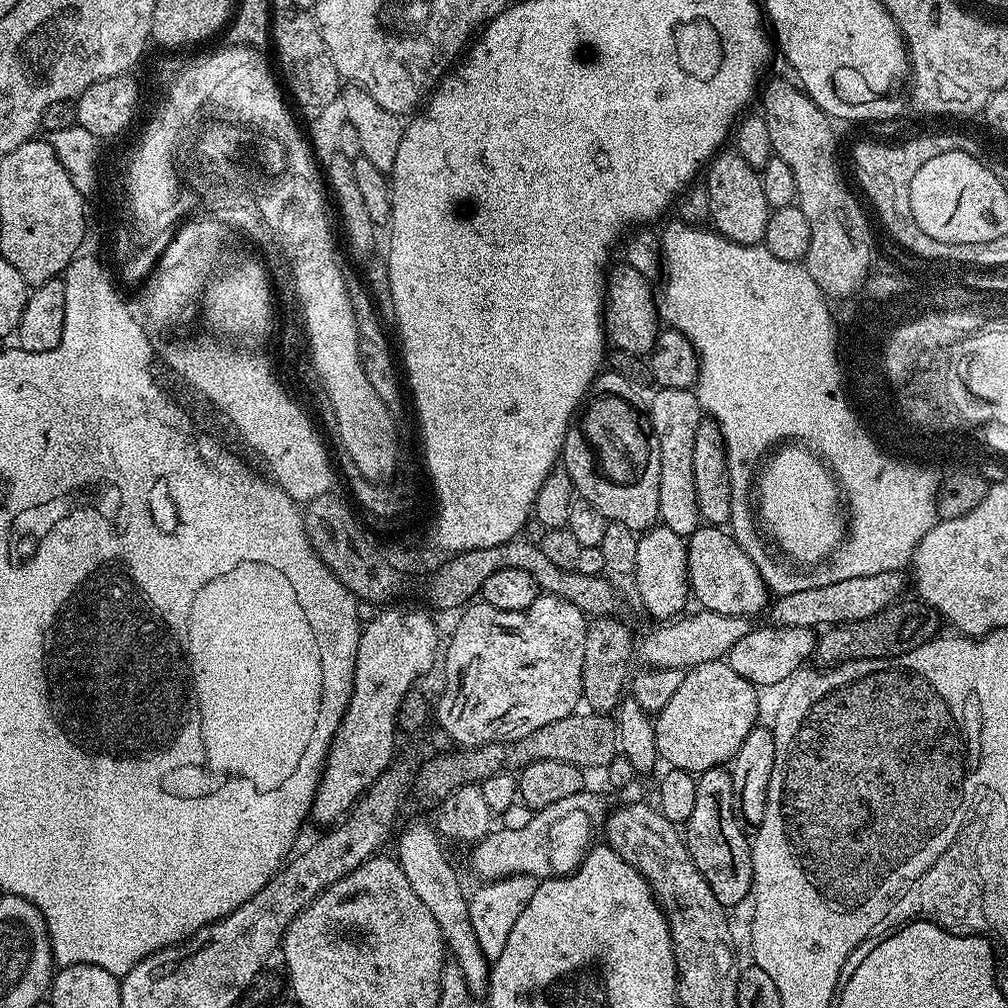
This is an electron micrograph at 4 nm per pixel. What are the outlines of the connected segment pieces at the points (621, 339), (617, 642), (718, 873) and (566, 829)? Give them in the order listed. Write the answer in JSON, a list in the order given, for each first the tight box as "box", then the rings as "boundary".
[{"box":[606,262,662,357],"boundary":[[[625,262],[611,265],[606,276],[606,336],[624,352],[647,357],[662,331],[658,300],[652,296],[653,281],[647,280]]]},{"box":[582,616,634,714],"boundary":[[[598,616],[588,621],[586,654],[582,658],[582,700],[596,714],[612,714],[620,707],[629,679],[628,659],[634,656],[632,632],[612,616]]]},{"box":[686,766,752,910],"boundary":[[[724,766],[699,773],[696,776],[696,789],[698,794],[694,798],[694,810],[686,825],[688,853],[702,878],[706,878],[710,890],[714,890],[714,898],[718,898],[725,910],[732,910],[735,904],[742,903],[744,899],[745,903],[752,891],[752,845],[749,837],[744,837],[745,829],[735,815],[724,816],[720,809],[720,804],[735,805],[732,773]]]},{"box":[471,798,594,882],"boundary":[[[562,798],[562,802],[554,802],[554,806],[533,811],[530,822],[526,822],[522,830],[501,827],[489,832],[486,839],[479,840],[471,849],[472,868],[481,876],[480,880],[489,882],[514,875],[571,876],[588,854],[594,837],[588,820],[584,820],[580,812],[572,812],[572,808],[580,808],[580,804]]]}]

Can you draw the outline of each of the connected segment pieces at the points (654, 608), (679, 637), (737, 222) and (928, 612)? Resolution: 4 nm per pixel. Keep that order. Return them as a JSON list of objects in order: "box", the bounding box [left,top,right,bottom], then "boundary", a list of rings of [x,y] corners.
[{"box":[634,523,690,622],"boundary":[[[657,523],[655,526],[643,533],[637,542],[637,560],[634,571],[636,578],[636,592],[644,603],[644,608],[652,616],[657,616],[658,621],[668,622],[679,617],[685,611],[684,608],[690,604],[690,589],[688,586],[688,546],[685,537],[674,534],[666,525]]]},{"box":[638,610,754,668],"boundary":[[[696,610],[693,616],[689,614],[681,615],[671,622],[665,623],[654,632],[650,633],[644,641],[638,644],[638,660],[640,656],[641,665],[648,668],[698,668],[702,662],[711,660],[724,660],[728,651],[734,646],[734,642],[739,642],[741,638],[746,638],[754,627],[753,621],[747,616],[727,616],[726,614],[714,614],[703,610]]]},{"box":[706,150,770,244],"boundary":[[[721,150],[712,157],[706,168],[711,223],[715,231],[739,244],[758,244],[766,234],[770,209],[766,194],[762,194],[760,173],[740,157],[735,150]]]},{"box":[816,598,942,660],"boundary":[[[919,598],[905,599],[892,604],[886,610],[878,610],[870,618],[858,622],[831,625],[819,633],[816,650],[824,660],[848,660],[848,656],[892,656],[892,652],[908,652],[908,648],[922,646],[941,635],[942,618]]]}]

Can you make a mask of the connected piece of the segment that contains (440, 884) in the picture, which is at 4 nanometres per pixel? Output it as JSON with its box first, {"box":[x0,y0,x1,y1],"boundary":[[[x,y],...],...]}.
{"box":[395,823,490,994],"boundary":[[[431,823],[412,824],[404,833],[399,833],[395,841],[398,863],[402,874],[406,874],[406,882],[414,889],[414,894],[422,898],[422,906],[434,914],[434,922],[438,922],[440,932],[446,941],[446,948],[454,955],[454,962],[462,970],[468,983],[468,989],[473,994],[487,989],[490,961],[484,956],[482,948],[475,938],[474,927],[471,925],[470,910],[468,909],[469,897],[464,894],[460,885],[460,876],[452,869],[448,856],[444,853],[445,841]]]}

